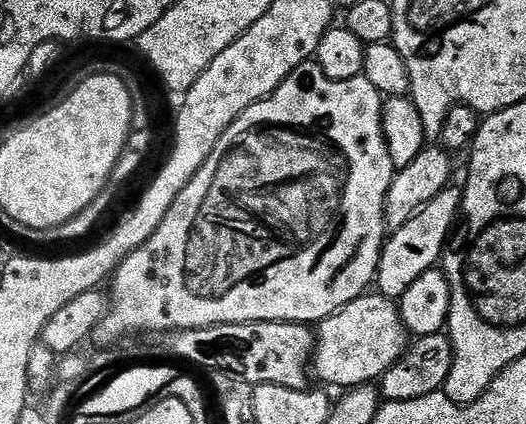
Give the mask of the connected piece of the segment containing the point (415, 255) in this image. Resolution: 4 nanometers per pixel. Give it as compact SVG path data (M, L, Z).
M452 184L443 190L409 224L390 231L389 237L383 243L383 255L379 261L377 275L377 290L384 298L398 300L408 288L425 272L436 269L447 249L449 239L456 229L463 209L463 191L458 185Z

